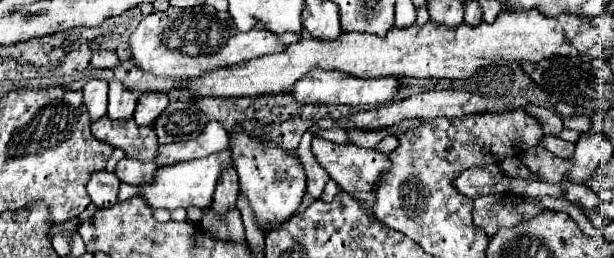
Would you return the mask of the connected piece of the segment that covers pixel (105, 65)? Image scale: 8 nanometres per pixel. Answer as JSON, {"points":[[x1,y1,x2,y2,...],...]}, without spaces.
{"points":[[98,51,98,53,94,53,94,57,92,57,90,63,96,69,112,69,112,67,116,67,120,63,120,59,112,51]]}

